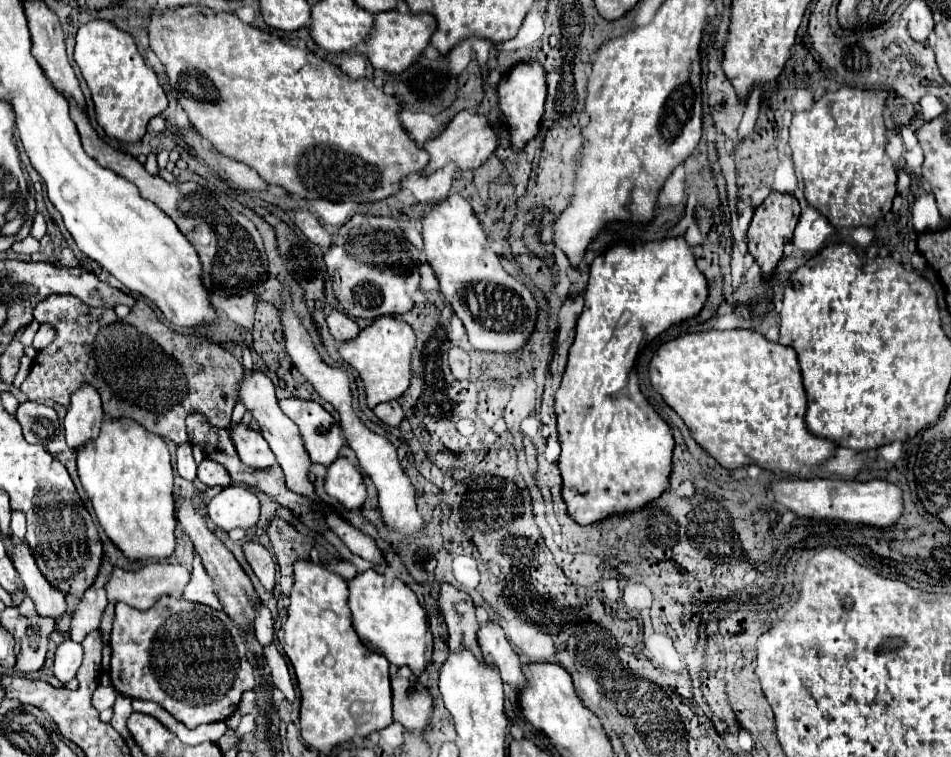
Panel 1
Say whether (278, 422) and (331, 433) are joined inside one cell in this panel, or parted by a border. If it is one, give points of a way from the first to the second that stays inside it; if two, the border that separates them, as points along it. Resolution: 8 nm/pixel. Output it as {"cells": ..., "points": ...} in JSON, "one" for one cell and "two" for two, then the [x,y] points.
{"cells":"two","points":[[279,401],[282,411],[298,426],[303,442],[308,450],[308,455],[313,463]]}

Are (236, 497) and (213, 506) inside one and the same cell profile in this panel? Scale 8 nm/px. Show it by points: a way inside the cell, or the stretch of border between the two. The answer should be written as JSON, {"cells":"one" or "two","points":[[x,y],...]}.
{"cells":"one","points":[[224,503]]}

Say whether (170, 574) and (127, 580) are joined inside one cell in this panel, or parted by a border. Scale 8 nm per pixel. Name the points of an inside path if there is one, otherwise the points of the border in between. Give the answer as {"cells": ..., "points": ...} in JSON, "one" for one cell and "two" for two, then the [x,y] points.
{"cells":"one","points":[[152,591]]}

